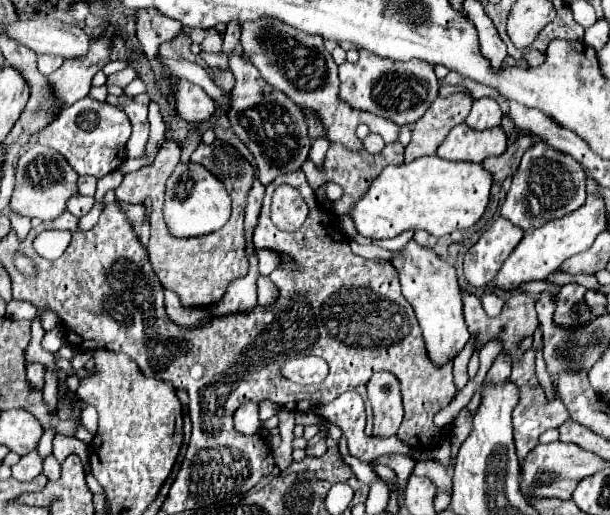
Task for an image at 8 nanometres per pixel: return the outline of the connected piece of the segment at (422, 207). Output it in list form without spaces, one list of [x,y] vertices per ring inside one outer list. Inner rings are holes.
[[[423,156],[411,164],[387,166],[371,182],[367,192],[349,216],[355,230],[367,238],[395,238],[403,230],[427,230],[433,236],[445,236],[455,230],[471,228],[487,208],[493,178],[481,164],[447,162],[439,156]]]

